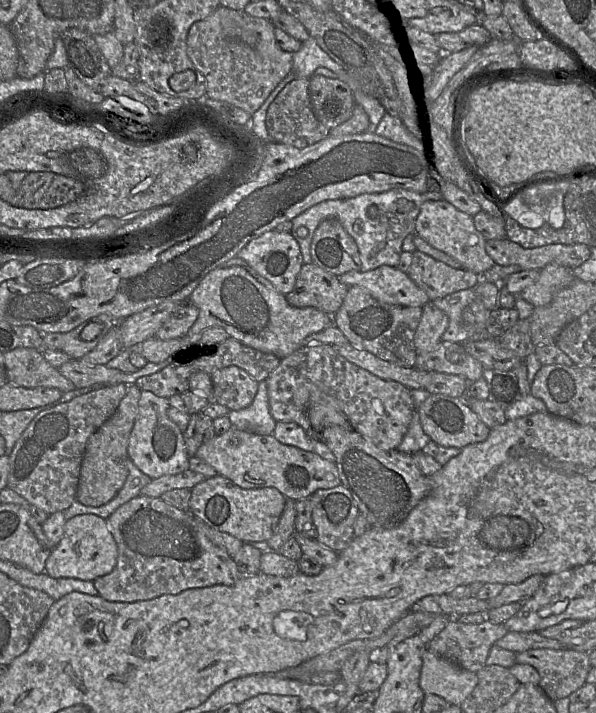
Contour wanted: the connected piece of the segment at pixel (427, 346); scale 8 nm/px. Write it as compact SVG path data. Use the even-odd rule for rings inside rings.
M428 302L422 309L421 320L414 336L417 354L428 353L436 349L441 343L442 335L448 325L448 316L437 308L433 302Z

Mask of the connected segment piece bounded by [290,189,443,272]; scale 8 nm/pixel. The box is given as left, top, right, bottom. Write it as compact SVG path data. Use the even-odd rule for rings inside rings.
M392 189L382 193L361 194L354 198L327 200L318 203L296 216L292 222L291 234L298 242L304 264L311 264L311 242L316 228L328 218L337 219L345 231L354 239L360 254L361 272L380 266L397 267L406 236L415 233L415 223L421 205L429 200L443 199L439 190L416 193L405 189ZM304 226L308 230L305 237L299 237L297 230Z

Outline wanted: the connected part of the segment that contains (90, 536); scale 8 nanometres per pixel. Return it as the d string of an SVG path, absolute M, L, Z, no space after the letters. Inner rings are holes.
M93 514L77 515L66 521L60 542L46 560L45 573L52 578L75 578L93 582L114 569L117 557L117 544L106 520Z

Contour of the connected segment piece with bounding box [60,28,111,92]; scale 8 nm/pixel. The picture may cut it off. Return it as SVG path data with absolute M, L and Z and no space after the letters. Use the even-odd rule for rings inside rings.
M68 28L60 37L65 47L67 66L85 85L101 92L103 81L111 75L111 68L94 36L78 28Z

